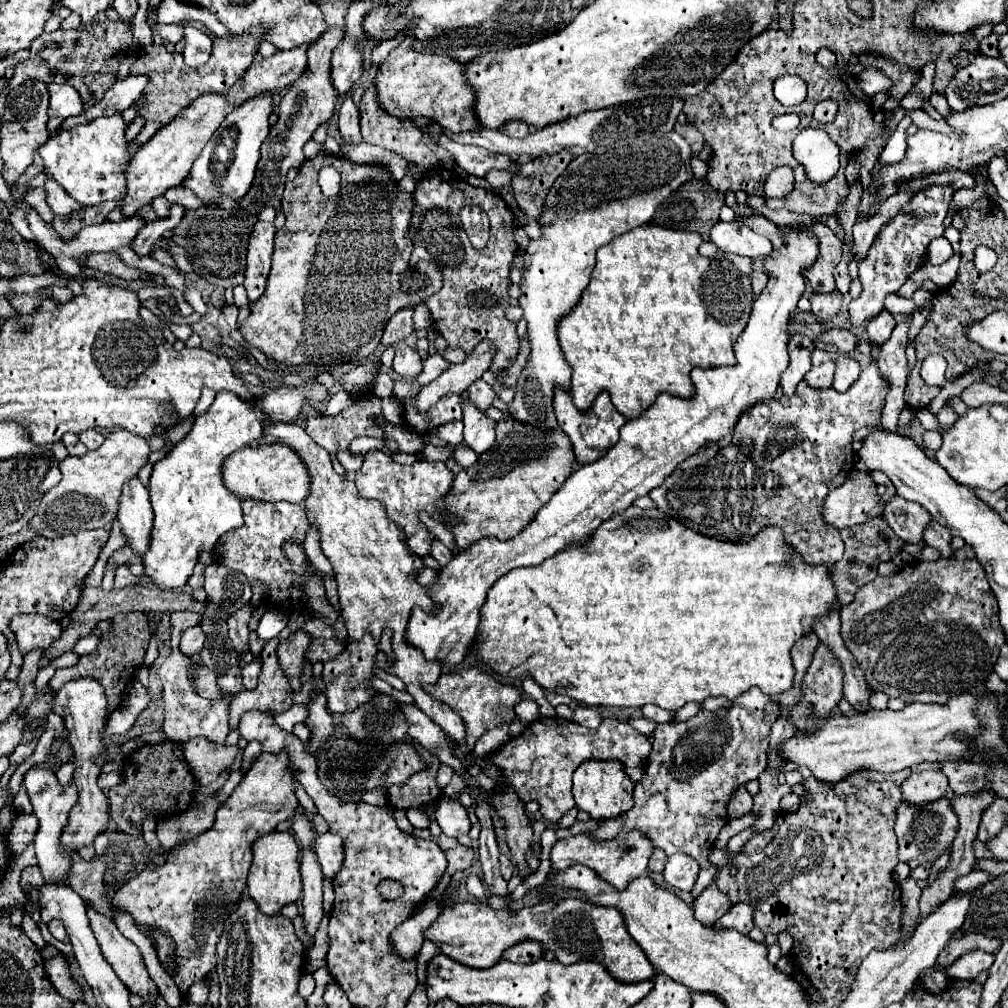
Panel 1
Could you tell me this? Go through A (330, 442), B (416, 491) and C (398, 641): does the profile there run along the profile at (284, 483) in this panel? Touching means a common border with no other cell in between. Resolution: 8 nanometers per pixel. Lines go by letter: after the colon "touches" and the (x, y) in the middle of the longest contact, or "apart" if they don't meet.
A: apart
B: apart
C: touches (299, 459)

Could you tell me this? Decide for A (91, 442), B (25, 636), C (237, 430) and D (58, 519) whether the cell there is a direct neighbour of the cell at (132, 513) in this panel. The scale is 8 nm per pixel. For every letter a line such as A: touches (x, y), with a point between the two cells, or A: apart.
A: apart
B: apart
C: touches (152, 521)
D: touches (120, 495)

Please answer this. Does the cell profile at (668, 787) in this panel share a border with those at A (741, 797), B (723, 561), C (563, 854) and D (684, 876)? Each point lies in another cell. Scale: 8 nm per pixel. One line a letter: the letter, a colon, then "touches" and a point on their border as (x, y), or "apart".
A: touches (730, 799)
B: touches (758, 688)
C: touches (620, 834)
D: touches (693, 859)

